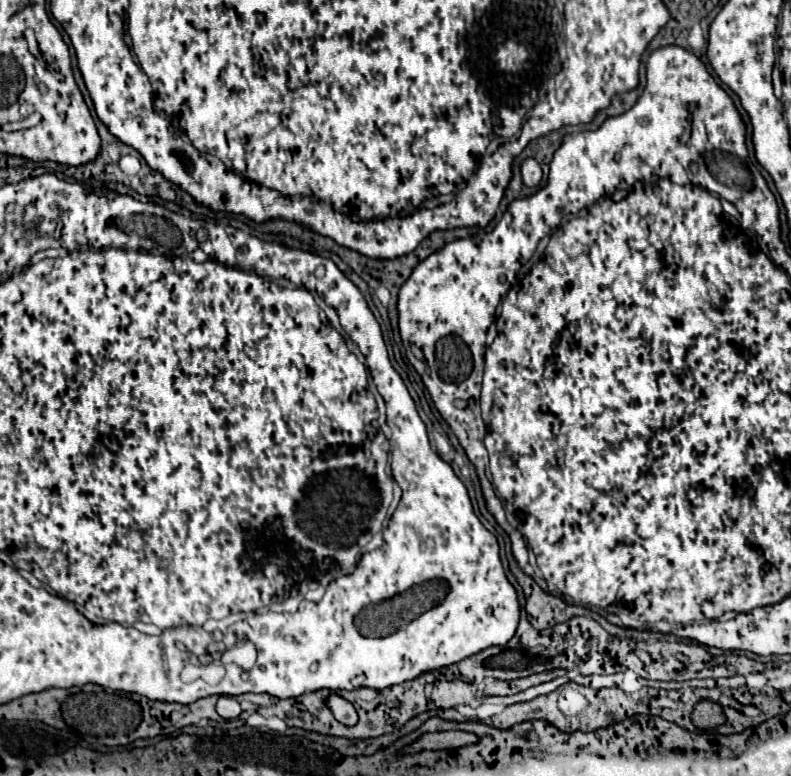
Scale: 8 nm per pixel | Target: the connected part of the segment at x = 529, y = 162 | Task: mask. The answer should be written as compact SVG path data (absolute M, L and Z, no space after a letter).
M526 158L522 162L522 180L526 186L538 186L542 182L542 168L534 158Z

